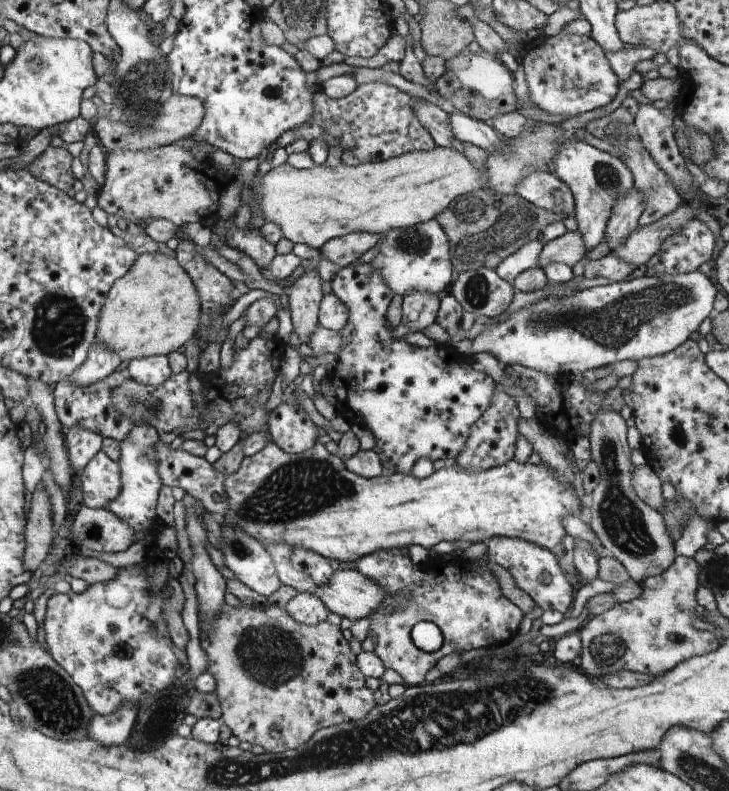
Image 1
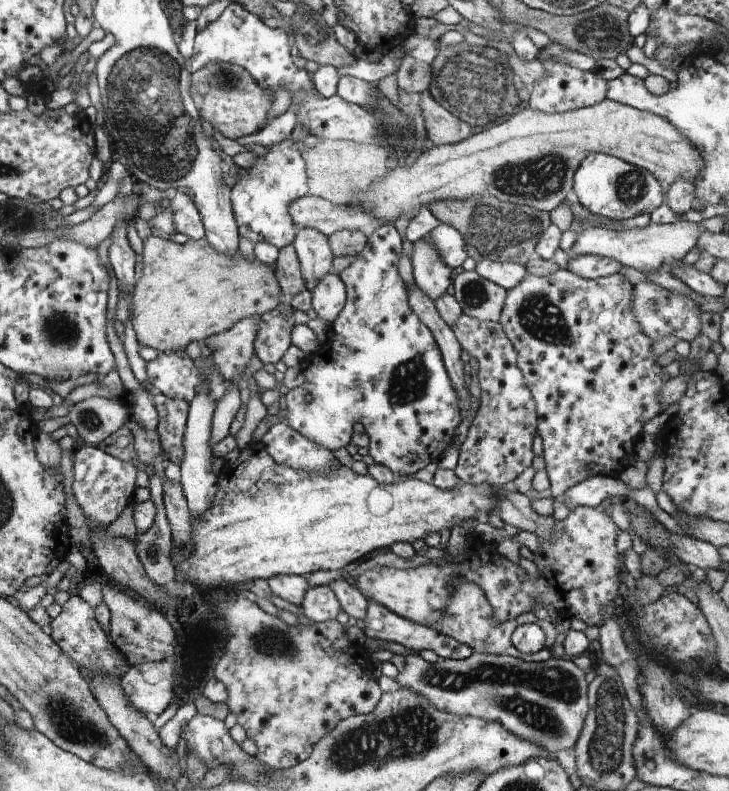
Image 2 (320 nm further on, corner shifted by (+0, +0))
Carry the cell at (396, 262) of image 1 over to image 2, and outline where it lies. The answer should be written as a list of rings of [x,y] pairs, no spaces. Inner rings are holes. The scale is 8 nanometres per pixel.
[[[442,223],[428,235],[431,236],[430,240],[439,250],[445,264],[451,269],[458,268],[466,260],[466,257],[469,256],[465,238],[453,226]]]

